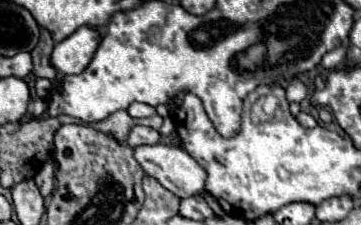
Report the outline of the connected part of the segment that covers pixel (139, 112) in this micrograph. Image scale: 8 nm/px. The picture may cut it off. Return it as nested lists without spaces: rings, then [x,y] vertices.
[[[134,103],[134,105],[130,105],[128,111],[130,111],[132,117],[150,117],[150,115],[156,113],[156,109],[146,105],[146,103]]]

